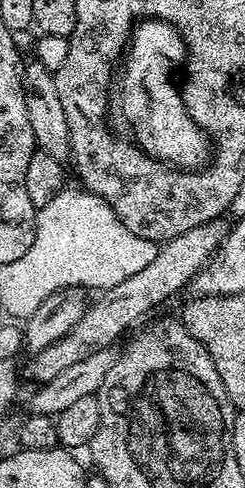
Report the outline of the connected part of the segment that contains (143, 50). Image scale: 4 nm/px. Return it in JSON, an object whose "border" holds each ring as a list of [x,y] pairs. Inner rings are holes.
{"border":[[[144,20],[133,29],[108,100],[110,125],[117,135],[131,140],[144,153],[177,170],[198,170],[208,165],[214,147],[190,116],[178,82],[172,77],[186,62],[182,36],[168,22]]]}

